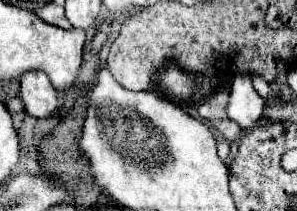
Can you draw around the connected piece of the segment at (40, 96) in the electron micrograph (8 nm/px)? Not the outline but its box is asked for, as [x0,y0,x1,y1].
[20,71,58,117]

